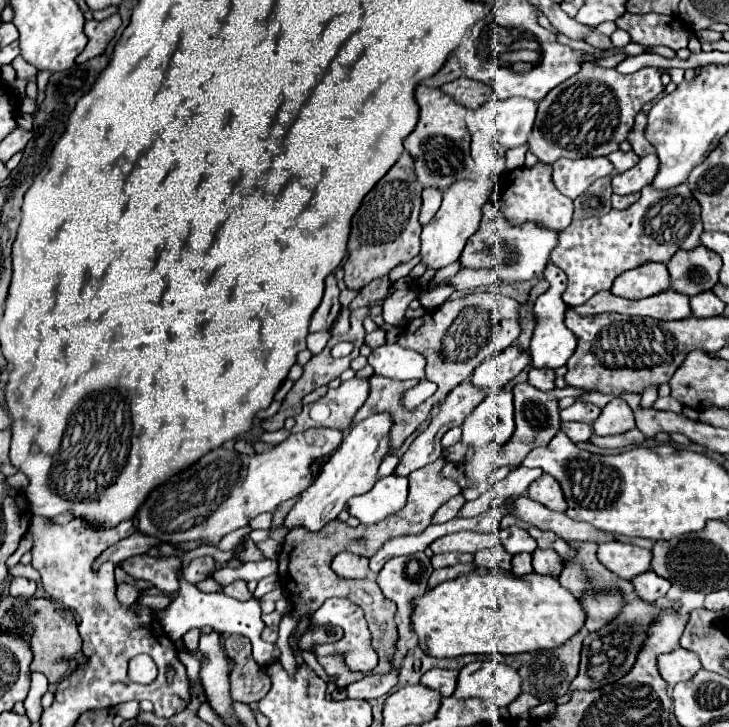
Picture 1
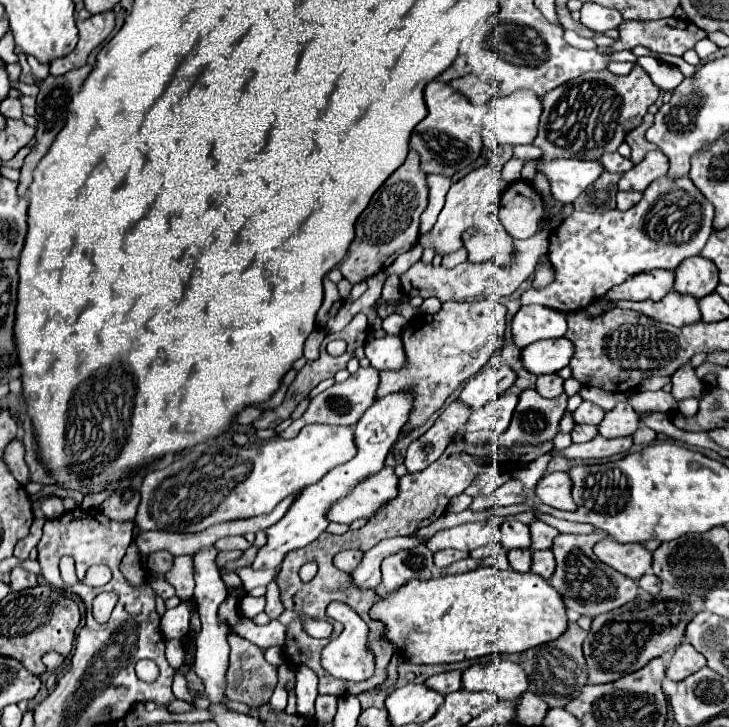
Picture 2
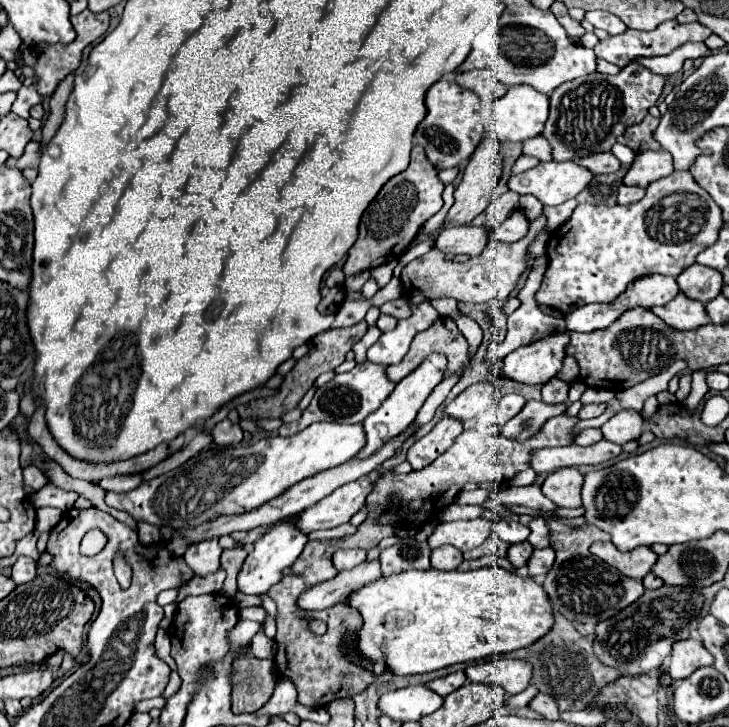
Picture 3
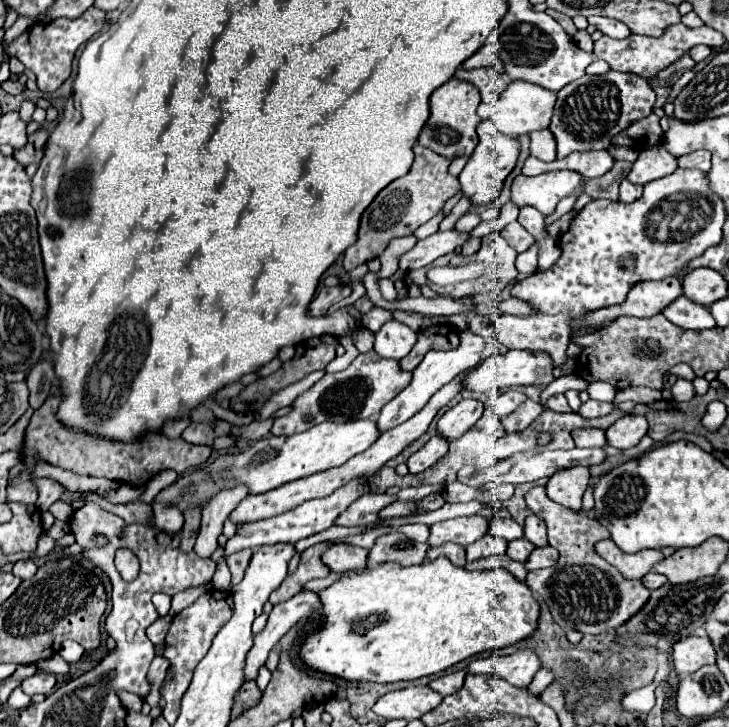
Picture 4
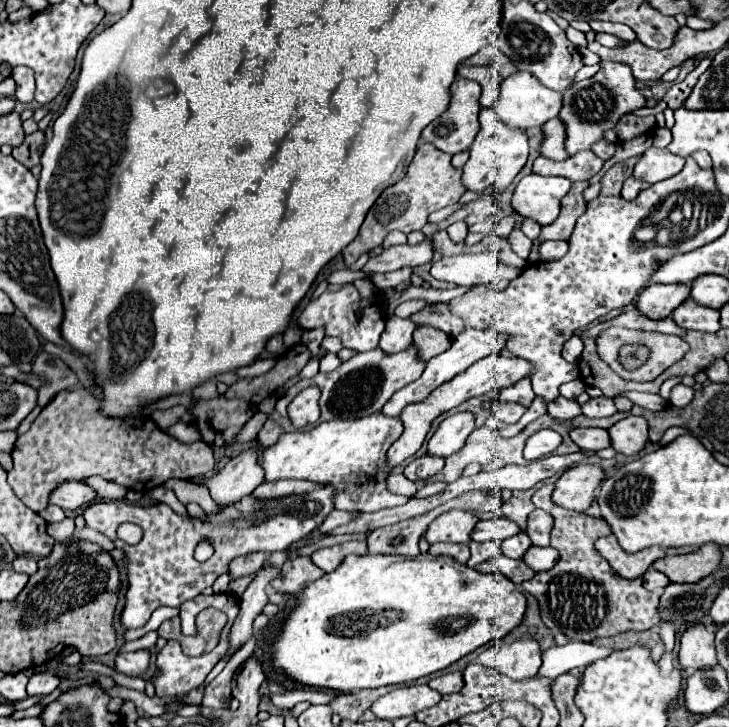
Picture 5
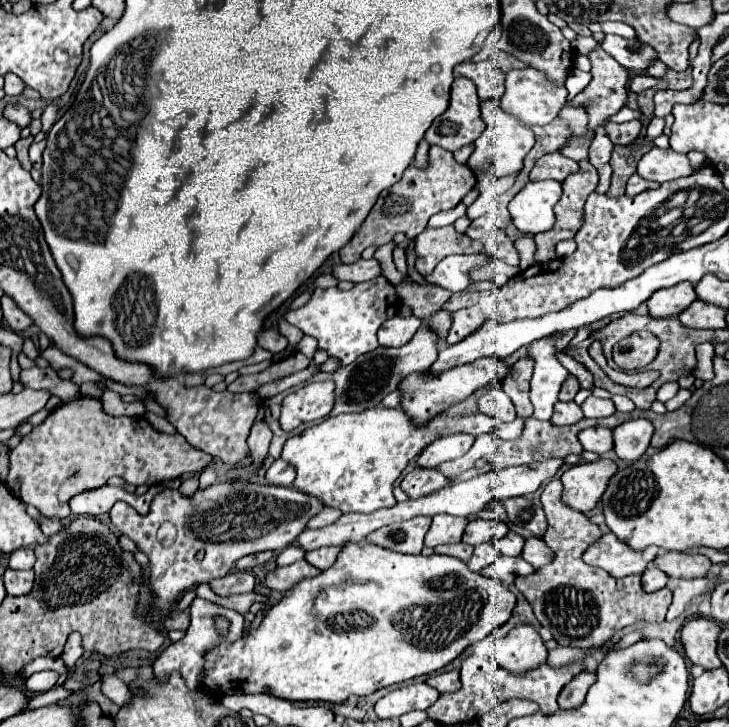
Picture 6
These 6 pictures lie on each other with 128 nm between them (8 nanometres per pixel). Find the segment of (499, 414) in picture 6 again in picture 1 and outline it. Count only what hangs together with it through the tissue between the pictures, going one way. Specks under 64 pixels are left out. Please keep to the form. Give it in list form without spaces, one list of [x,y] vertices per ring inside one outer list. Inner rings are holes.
[[[516,384],[514,386],[514,420],[516,420],[516,430],[514,436],[510,438],[510,442],[506,446],[498,446],[490,444],[486,448],[480,448],[474,452],[474,458],[464,462],[464,476],[470,480],[468,488],[478,488],[478,484],[486,482],[490,472],[502,466],[520,466],[522,460],[526,458],[526,454],[538,446],[546,446],[558,432],[560,428],[560,408],[558,408],[558,400],[564,396],[578,396],[584,390],[572,386],[566,388],[554,388],[552,392],[540,392],[538,388],[530,386],[530,384]]]

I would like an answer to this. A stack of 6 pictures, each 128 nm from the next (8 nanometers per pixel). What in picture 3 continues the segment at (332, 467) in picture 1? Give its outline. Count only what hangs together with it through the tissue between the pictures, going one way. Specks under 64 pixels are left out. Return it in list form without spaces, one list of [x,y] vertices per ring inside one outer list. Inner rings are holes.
[[[432,354],[432,356],[428,356],[412,374],[408,374],[408,378],[404,378],[402,382],[396,384],[396,388],[392,390],[392,394],[388,396],[388,400],[384,400],[384,404],[382,404],[376,412],[372,412],[372,414],[368,414],[368,416],[364,418],[362,428],[364,428],[364,434],[366,434],[366,446],[364,446],[364,448],[358,452],[358,456],[354,456],[354,458],[362,460],[362,458],[372,456],[372,454],[378,452],[388,440],[392,440],[396,434],[404,432],[404,430],[412,424],[416,412],[420,410],[420,406],[424,404],[424,400],[428,398],[428,394],[434,390],[436,384],[442,382],[444,366],[446,366],[446,358],[440,356],[440,354]],[[288,516],[280,522],[276,522],[272,528],[268,528],[268,532],[260,540],[256,540],[254,550],[244,560],[244,566],[238,574],[238,590],[246,592],[246,594],[268,592],[270,586],[282,578],[282,568],[288,568],[300,556],[306,542],[308,542],[308,534],[304,534],[304,532],[300,532],[300,528],[296,528],[296,516]]]

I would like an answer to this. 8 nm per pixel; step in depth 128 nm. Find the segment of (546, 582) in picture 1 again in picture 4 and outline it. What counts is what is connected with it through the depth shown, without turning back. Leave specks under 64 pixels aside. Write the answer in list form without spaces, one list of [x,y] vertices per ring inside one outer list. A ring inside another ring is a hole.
[[[436,558],[406,568],[380,564],[376,568],[366,568],[356,576],[342,578],[318,594],[322,600],[320,614],[324,616],[324,624],[304,640],[300,648],[302,660],[310,668],[332,676],[380,684],[416,680],[442,672],[480,652],[514,646],[536,630],[536,620],[540,616],[540,604],[530,594],[530,588],[516,580],[508,570],[468,572],[454,566],[448,558]]]

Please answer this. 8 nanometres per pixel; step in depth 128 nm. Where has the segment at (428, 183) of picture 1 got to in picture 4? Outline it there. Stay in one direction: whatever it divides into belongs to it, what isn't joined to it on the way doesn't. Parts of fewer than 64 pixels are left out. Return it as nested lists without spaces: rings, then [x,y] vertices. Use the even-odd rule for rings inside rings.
[[[450,78],[446,84],[436,88],[430,96],[430,118],[424,124],[418,142],[432,152],[444,156],[444,158],[458,158],[458,156],[470,156],[476,148],[478,136],[476,126],[480,124],[480,116],[476,114],[476,108],[480,104],[480,92],[458,78]]]

